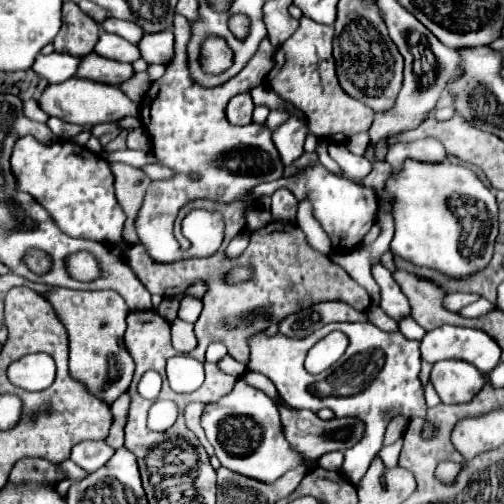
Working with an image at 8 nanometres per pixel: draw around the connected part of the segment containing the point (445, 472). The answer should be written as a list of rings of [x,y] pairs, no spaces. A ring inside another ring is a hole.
[[[441,462],[437,466],[437,476],[443,480],[443,482],[453,482],[459,474],[461,466],[459,464],[451,464],[451,462]]]

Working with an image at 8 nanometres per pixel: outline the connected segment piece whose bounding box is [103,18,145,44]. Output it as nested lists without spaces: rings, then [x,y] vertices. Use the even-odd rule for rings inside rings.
[[[107,18],[107,20],[103,22],[103,28],[105,28],[107,32],[113,32],[113,34],[123,36],[125,40],[129,40],[129,42],[133,42],[133,44],[139,44],[141,36],[145,34],[145,30],[143,30],[139,24],[135,24],[135,22],[131,22],[131,20],[117,20],[117,18]]]

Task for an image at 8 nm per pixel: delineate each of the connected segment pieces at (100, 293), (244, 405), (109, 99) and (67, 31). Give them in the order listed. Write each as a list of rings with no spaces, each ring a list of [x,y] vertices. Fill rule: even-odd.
[[[57,288],[53,292],[39,290],[61,316],[67,332],[69,332],[69,370],[71,376],[87,384],[87,388],[105,400],[113,402],[117,396],[127,392],[131,378],[133,378],[133,358],[129,356],[123,334],[125,334],[125,318],[129,308],[125,300],[113,290],[97,290],[97,292],[83,292],[83,290],[67,290]]]
[[[237,380],[235,388],[227,396],[205,408],[201,426],[207,434],[207,440],[213,444],[215,456],[221,460],[221,464],[241,476],[271,484],[295,466],[303,464],[311,468],[313,464],[313,460],[305,460],[305,456],[293,452],[291,444],[285,440],[275,400],[271,400],[265,392],[245,384],[243,380]]]
[[[71,78],[61,84],[49,84],[37,98],[37,104],[49,116],[55,116],[67,124],[83,124],[83,126],[117,122],[125,116],[137,116],[137,104],[133,104],[133,100],[129,100],[125,92],[121,92],[117,86],[97,84],[85,78]]]
[[[75,2],[63,4],[63,26],[53,40],[55,52],[67,52],[73,56],[87,56],[99,40],[99,24],[81,12]]]

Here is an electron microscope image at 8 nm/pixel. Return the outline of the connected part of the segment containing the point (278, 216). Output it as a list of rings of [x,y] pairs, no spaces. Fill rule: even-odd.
[[[279,188],[271,196],[271,216],[277,222],[295,222],[297,198],[287,188]]]

